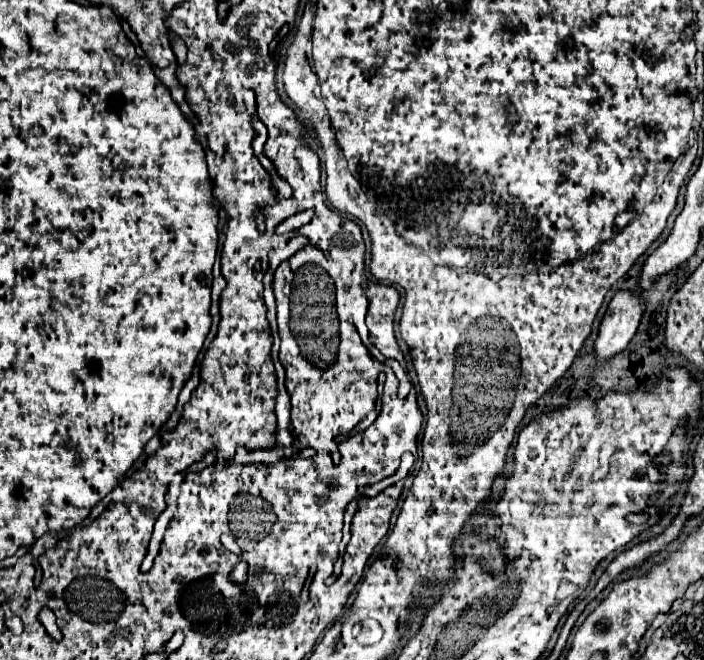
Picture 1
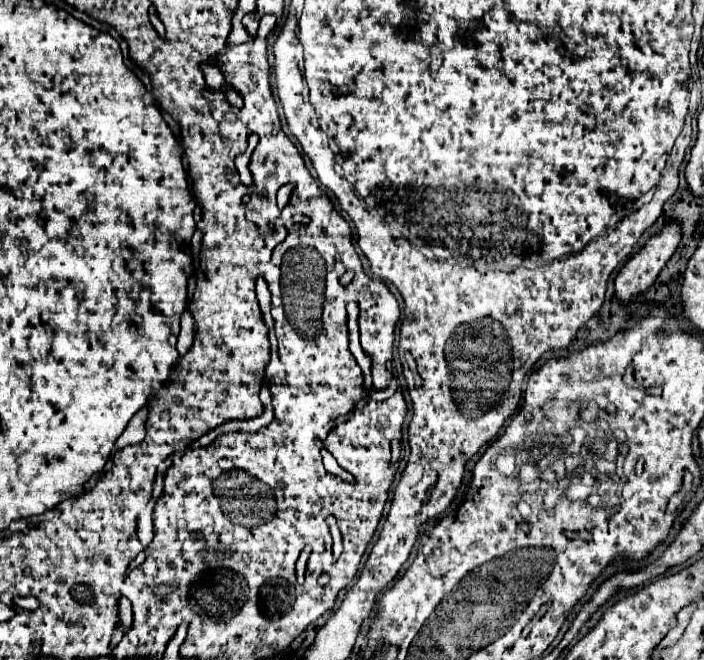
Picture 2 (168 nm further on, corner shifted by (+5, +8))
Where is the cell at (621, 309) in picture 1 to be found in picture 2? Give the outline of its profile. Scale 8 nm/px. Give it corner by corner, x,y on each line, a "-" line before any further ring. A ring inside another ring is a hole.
670,220
662,226
660,234
652,236
618,272
616,276
616,296
628,304
634,296
646,292
660,270
666,266
670,256
676,252
680,242
680,224
676,220

